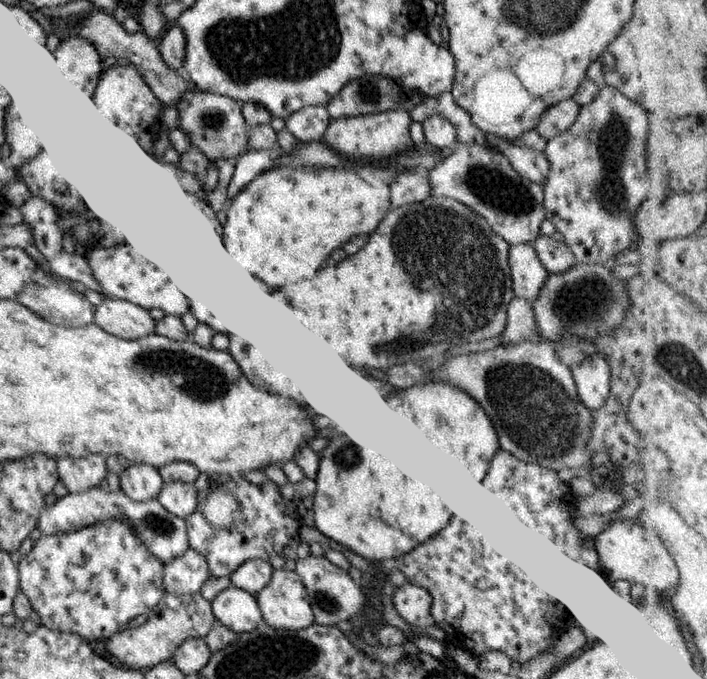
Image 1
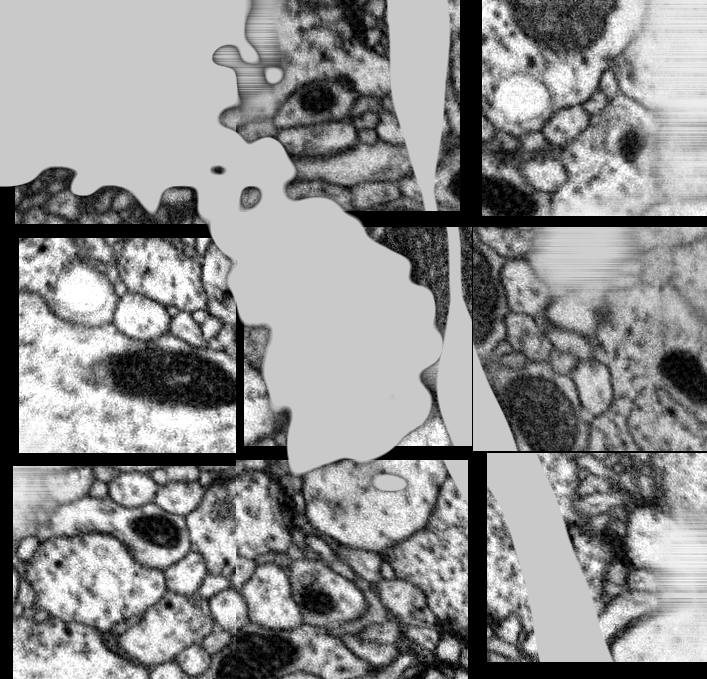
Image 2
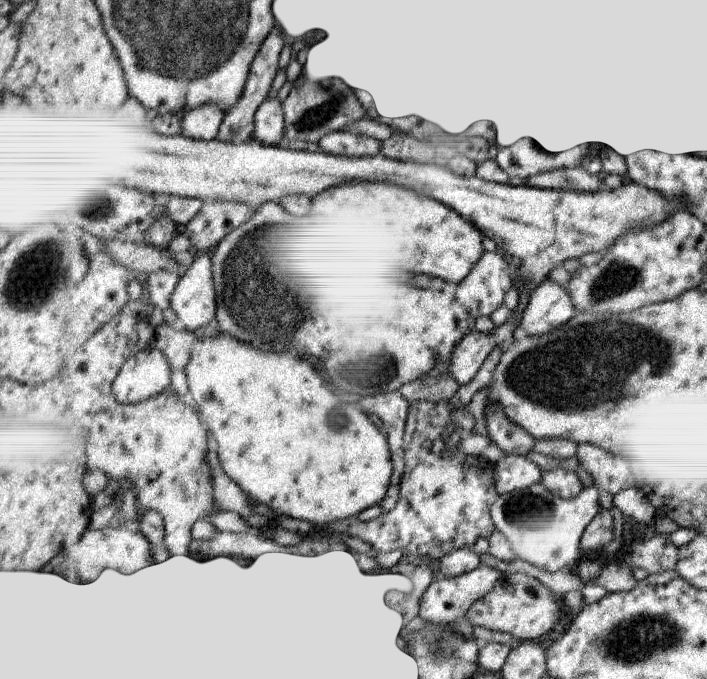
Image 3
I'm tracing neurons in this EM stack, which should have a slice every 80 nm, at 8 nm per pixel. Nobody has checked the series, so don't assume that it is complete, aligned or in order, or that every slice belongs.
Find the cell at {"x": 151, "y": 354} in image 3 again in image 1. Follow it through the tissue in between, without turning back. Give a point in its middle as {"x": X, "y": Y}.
{"x": 591, "y": 377}

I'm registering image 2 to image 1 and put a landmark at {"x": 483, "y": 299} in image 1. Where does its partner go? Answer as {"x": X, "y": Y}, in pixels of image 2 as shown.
{"x": 477, "y": 312}

